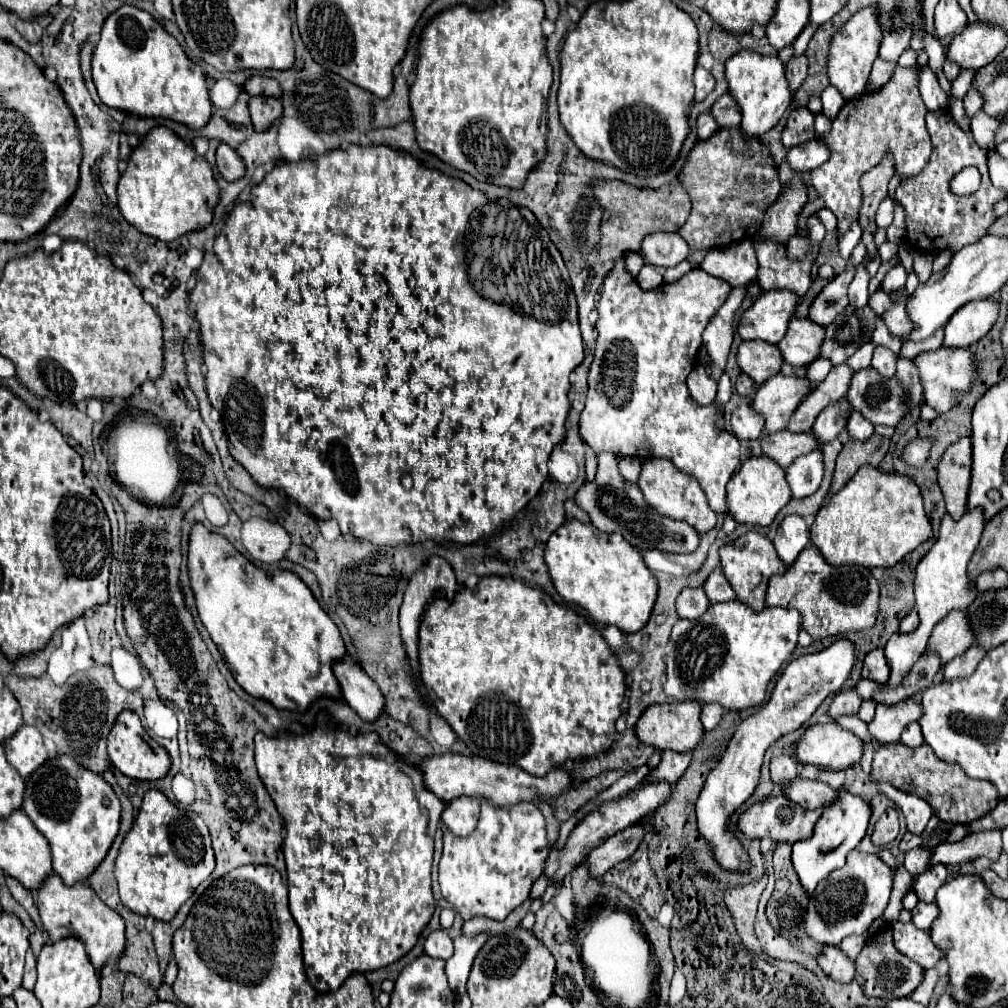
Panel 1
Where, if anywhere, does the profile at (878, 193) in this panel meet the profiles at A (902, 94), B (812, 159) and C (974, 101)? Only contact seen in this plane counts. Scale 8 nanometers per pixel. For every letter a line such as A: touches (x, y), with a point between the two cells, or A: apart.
A: touches (868, 171)
B: apart
C: apart

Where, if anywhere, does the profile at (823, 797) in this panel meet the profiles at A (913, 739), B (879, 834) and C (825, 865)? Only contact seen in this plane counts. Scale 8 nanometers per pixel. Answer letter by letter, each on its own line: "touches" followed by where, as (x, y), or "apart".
A: apart
B: apart
C: touches (833, 799)

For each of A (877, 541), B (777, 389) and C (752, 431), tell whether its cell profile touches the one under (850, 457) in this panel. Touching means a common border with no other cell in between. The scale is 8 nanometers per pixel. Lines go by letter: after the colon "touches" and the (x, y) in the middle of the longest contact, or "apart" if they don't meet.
A: touches (852, 476)
B: apart
C: apart

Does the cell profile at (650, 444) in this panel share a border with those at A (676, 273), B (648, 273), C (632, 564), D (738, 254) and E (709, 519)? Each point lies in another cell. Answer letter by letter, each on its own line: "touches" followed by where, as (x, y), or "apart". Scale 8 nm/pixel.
A: touches (679, 278)
B: touches (646, 289)
C: apart
D: touches (716, 276)
E: touches (673, 465)

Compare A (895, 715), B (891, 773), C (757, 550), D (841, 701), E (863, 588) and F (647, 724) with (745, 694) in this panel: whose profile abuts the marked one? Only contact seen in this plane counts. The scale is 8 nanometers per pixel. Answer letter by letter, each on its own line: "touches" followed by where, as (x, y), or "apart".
A: apart
B: apart
C: touches (750, 606)
D: apart
E: touches (791, 609)
F: touches (688, 699)

